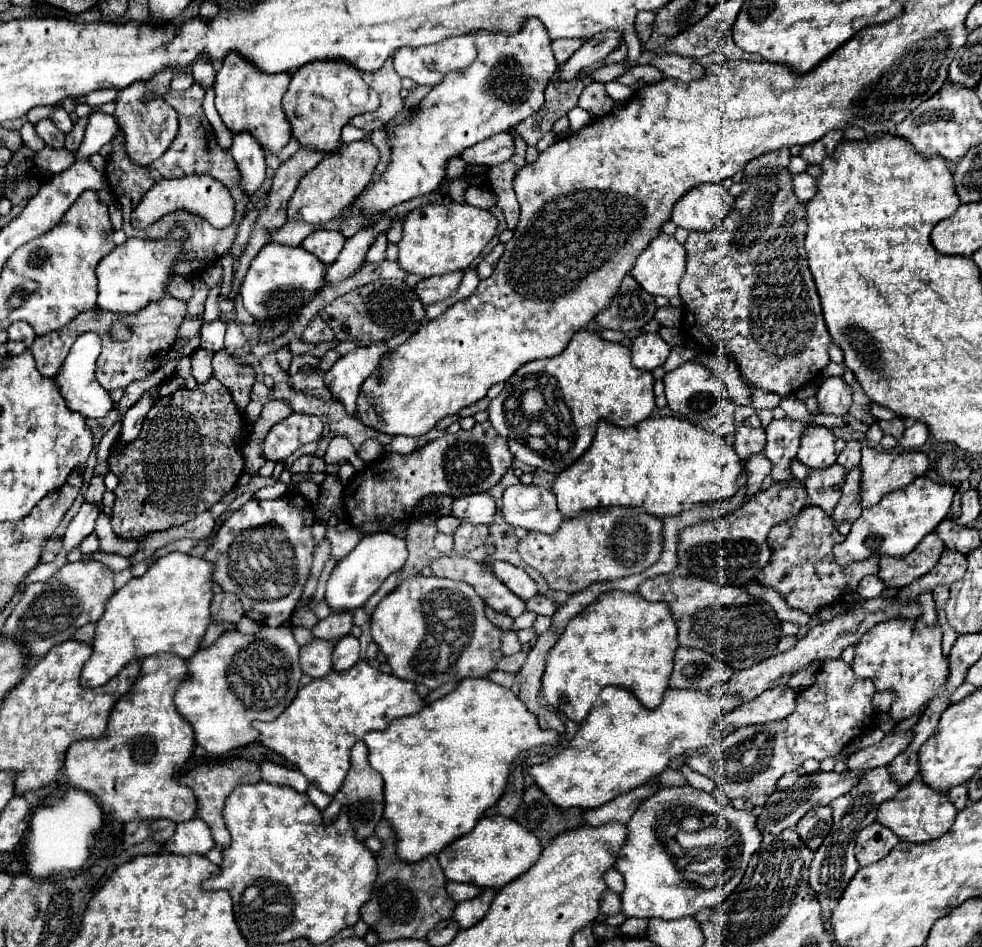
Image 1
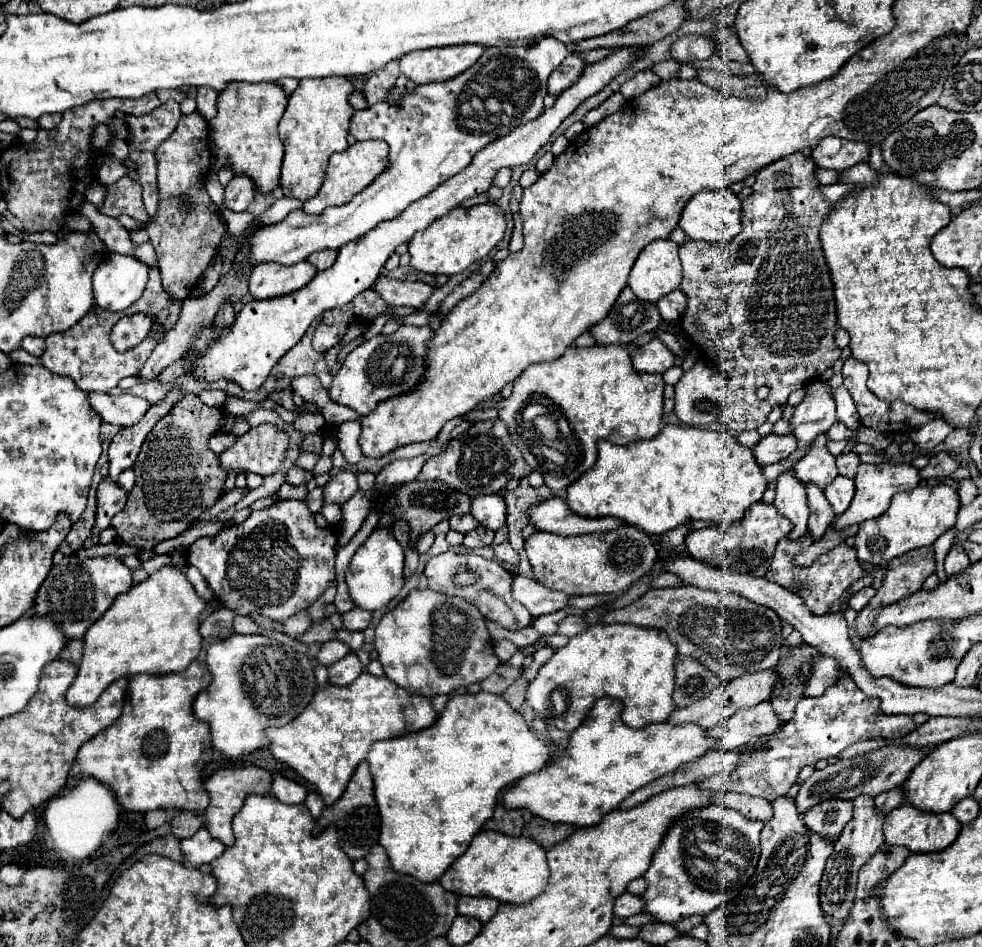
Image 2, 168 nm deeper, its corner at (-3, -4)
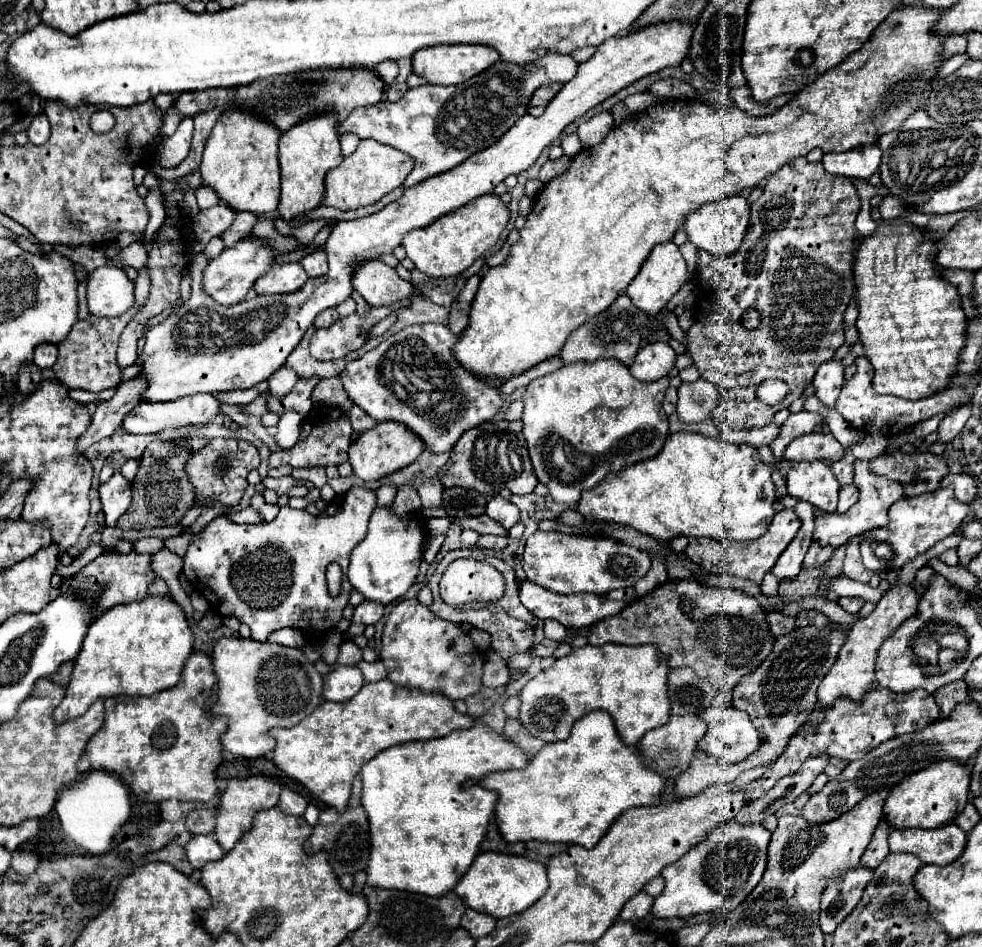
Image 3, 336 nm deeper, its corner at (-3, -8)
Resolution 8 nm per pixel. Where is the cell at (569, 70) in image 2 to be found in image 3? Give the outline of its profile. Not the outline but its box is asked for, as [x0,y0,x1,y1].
[530,85,562,107]

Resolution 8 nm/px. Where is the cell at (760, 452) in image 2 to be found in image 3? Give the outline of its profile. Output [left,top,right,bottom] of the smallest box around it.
[786,431,846,465]

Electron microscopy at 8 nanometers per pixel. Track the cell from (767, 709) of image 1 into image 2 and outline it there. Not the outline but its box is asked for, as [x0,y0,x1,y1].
[708,701,782,751]

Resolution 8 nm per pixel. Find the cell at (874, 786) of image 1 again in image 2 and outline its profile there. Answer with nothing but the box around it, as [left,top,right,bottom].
[820,795,886,919]

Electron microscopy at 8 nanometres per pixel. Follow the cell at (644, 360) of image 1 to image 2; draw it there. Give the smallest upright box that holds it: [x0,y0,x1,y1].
[632,339,674,373]

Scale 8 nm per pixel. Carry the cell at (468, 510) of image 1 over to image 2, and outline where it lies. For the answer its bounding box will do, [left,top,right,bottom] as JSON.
[470,495,506,531]

